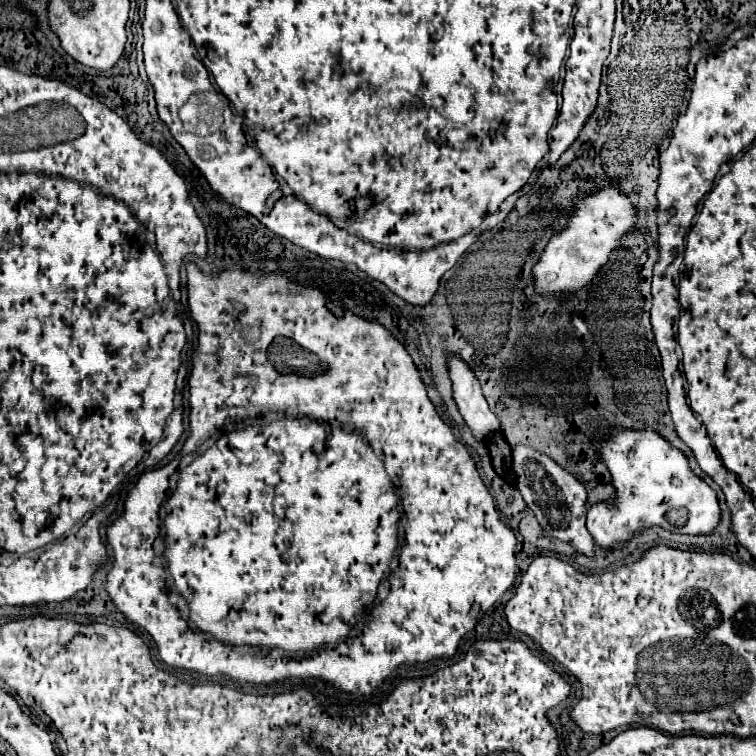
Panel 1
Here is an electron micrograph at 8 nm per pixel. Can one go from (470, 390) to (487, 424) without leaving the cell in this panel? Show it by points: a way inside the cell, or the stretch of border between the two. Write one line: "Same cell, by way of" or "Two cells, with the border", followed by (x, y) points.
Same cell, by way of (474, 415)

